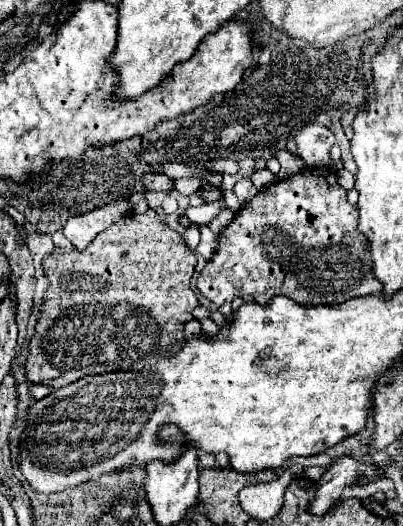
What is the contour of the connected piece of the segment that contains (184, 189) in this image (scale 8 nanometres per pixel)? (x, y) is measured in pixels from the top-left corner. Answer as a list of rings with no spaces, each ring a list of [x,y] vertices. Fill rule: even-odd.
[[[179,178],[179,180],[173,180],[173,186],[179,194],[189,196],[189,194],[197,192],[197,188],[201,186],[201,180],[199,178]]]

